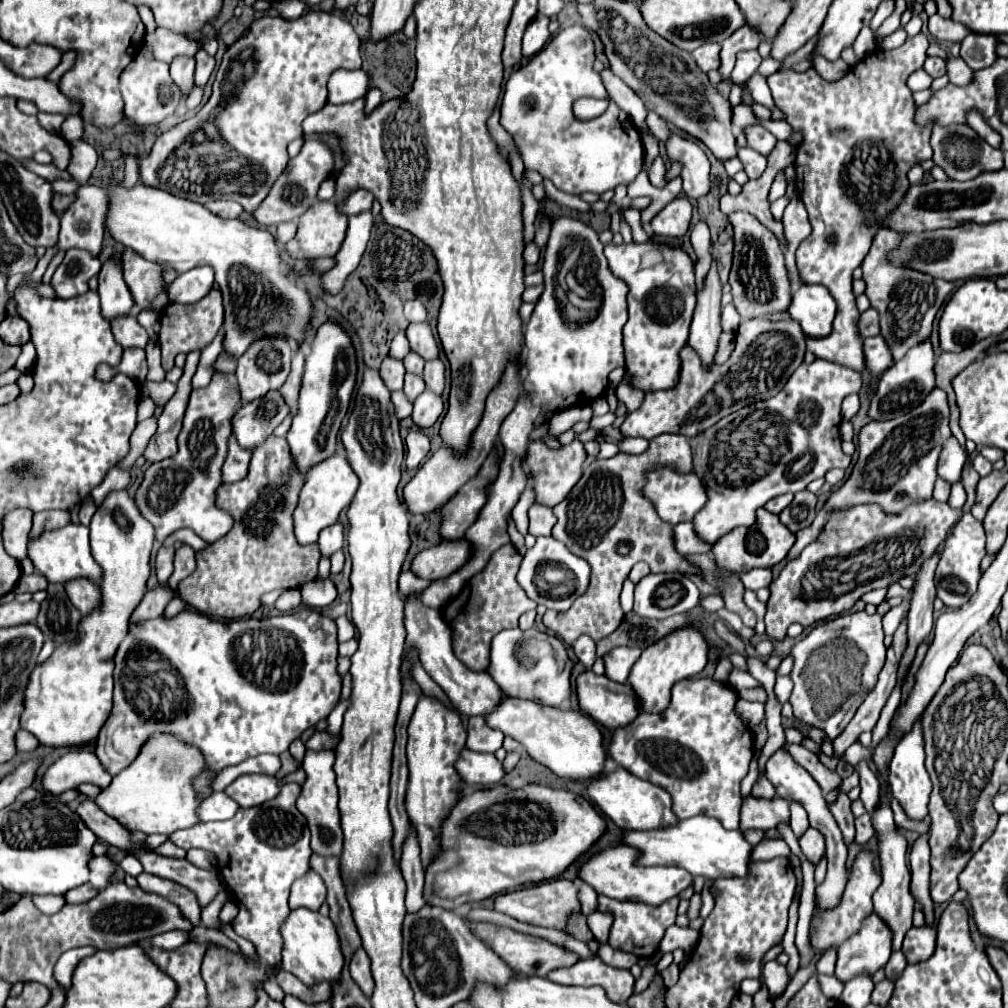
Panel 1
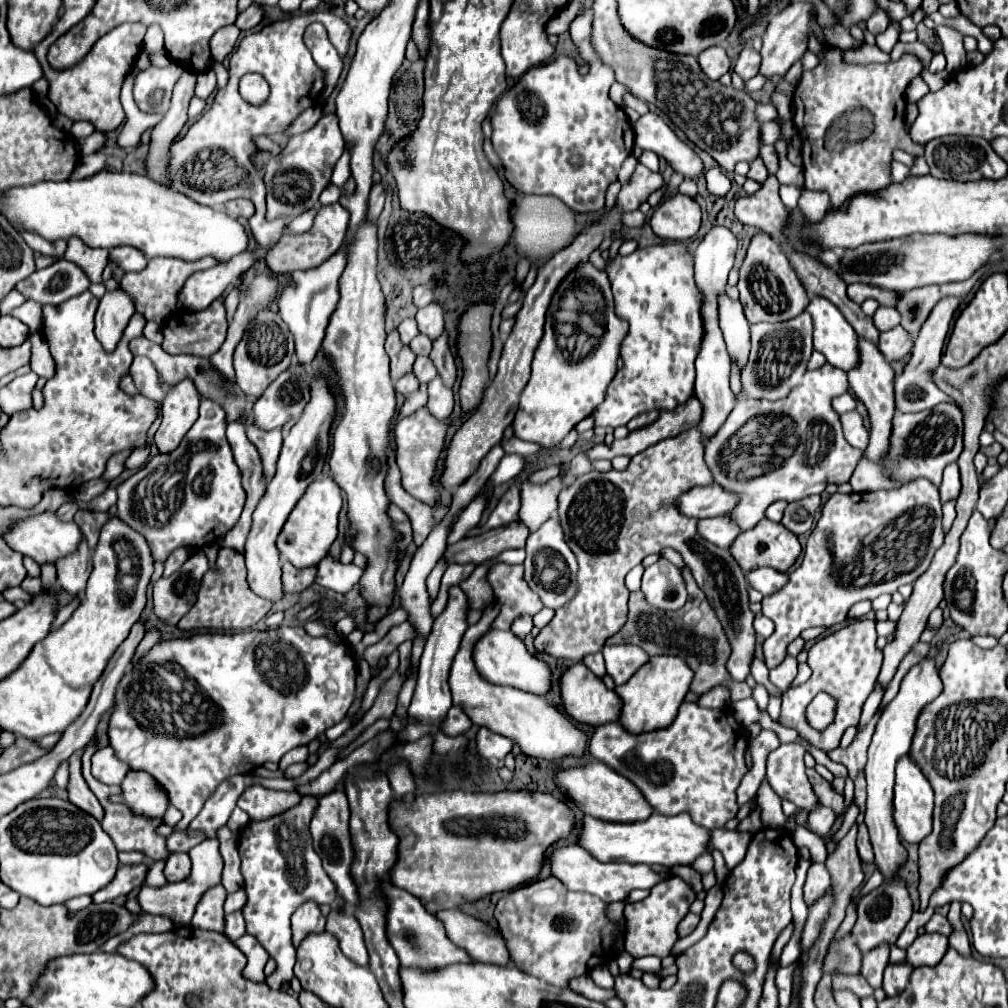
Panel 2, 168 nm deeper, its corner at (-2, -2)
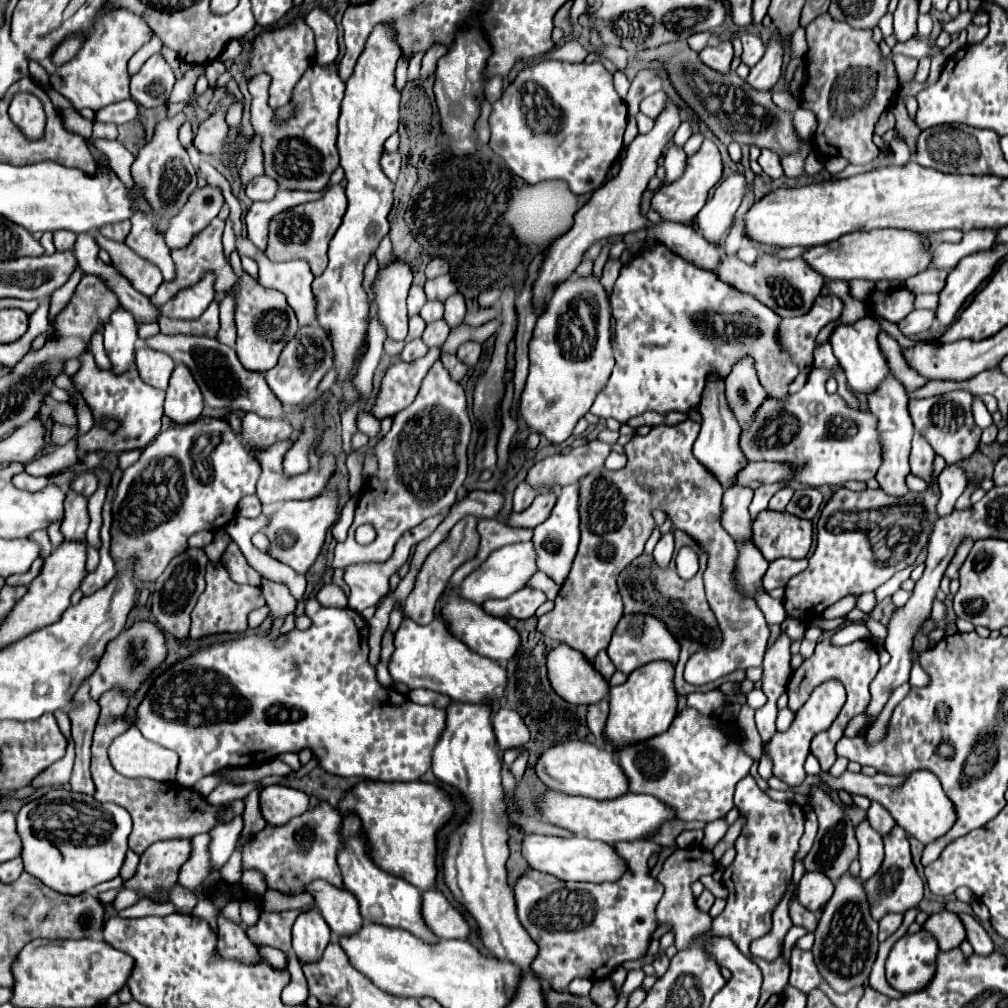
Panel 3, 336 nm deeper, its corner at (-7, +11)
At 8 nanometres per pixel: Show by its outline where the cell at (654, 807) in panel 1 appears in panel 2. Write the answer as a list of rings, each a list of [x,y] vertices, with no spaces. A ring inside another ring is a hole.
[[[601,762],[559,770],[553,776],[553,780],[555,780],[555,786],[559,786],[583,814],[589,814],[599,820],[615,820],[615,822],[643,820],[643,816],[651,816],[653,812],[647,800],[639,796],[639,790],[635,788],[635,784],[631,784],[625,776],[619,776],[615,770],[607,768]]]

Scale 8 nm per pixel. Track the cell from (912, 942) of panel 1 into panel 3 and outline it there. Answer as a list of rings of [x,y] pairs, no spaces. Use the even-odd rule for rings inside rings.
[[[942,911],[942,913],[930,915],[930,919],[924,923],[924,929],[930,935],[934,935],[934,939],[938,941],[940,951],[950,951],[966,939],[966,931],[964,931],[960,919],[956,919],[956,917],[958,917],[956,913]]]

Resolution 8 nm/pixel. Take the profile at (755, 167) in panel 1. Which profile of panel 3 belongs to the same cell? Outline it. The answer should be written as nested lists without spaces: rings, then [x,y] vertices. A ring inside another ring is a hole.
[[[762,149],[760,157],[758,157],[758,163],[760,163],[760,167],[764,169],[764,173],[770,175],[772,179],[778,179],[778,177],[784,175],[784,171],[782,171],[782,167],[780,167],[780,157],[778,157],[776,153],[768,151],[768,149]]]

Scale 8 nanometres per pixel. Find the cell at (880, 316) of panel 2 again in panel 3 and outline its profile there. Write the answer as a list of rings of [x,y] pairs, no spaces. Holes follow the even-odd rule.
[[[921,294],[915,299],[916,309],[931,309],[935,310],[938,306],[938,294]]]

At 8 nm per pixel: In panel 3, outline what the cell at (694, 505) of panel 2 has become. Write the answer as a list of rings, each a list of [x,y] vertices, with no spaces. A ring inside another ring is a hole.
[[[758,461],[758,463],[750,463],[748,467],[744,467],[744,471],[740,471],[740,475],[736,475],[736,483],[734,485],[758,489],[760,485],[778,483],[782,479],[788,479],[790,475],[792,475],[792,467],[790,465]]]

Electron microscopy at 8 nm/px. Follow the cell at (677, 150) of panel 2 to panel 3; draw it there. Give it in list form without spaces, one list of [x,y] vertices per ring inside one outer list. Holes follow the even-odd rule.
[[[658,91],[640,103],[640,111],[646,117],[656,119],[656,115],[660,115],[660,111],[664,111],[664,103],[668,103],[668,95],[664,91]]]

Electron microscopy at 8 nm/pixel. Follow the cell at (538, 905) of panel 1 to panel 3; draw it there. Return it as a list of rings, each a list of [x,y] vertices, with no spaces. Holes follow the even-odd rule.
[[[640,841],[640,843],[618,843],[616,851],[628,861],[628,875],[624,875],[620,881],[616,883],[566,883],[566,881],[558,881],[546,873],[540,871],[526,871],[514,885],[514,899],[516,899],[516,911],[518,911],[518,919],[522,923],[522,927],[528,931],[528,935],[534,939],[534,943],[538,945],[538,955],[532,961],[532,971],[536,975],[540,975],[540,979],[548,981],[556,991],[564,991],[568,987],[568,983],[574,977],[588,977],[590,981],[596,979],[604,979],[610,977],[610,973],[624,961],[634,961],[644,957],[648,943],[650,943],[650,935],[656,929],[654,923],[654,909],[662,897],[662,885],[650,877],[650,867],[648,861],[652,855],[660,855],[662,853],[662,845],[660,843],[652,843],[652,841]],[[550,895],[560,895],[560,911],[556,911],[554,907],[544,909],[542,907],[542,899],[550,897]]]

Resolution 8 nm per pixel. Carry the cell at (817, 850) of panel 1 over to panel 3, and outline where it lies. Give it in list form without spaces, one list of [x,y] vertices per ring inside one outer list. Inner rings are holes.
[[[808,871],[798,887],[798,901],[810,909],[810,911],[818,911],[822,903],[826,903],[832,897],[834,885],[832,881],[820,873],[820,871]]]

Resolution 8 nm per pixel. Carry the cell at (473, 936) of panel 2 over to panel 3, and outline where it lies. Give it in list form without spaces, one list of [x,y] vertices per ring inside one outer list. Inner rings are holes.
[[[438,889],[422,893],[422,915],[426,925],[442,939],[468,939],[472,929],[458,907],[454,907]]]

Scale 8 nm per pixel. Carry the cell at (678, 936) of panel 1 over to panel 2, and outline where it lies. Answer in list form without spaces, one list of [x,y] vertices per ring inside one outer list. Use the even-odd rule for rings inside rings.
[[[689,912],[689,914],[681,920],[681,924],[679,924],[679,936],[687,936],[687,934],[691,934],[691,932],[695,930],[697,924],[699,924],[699,914]]]

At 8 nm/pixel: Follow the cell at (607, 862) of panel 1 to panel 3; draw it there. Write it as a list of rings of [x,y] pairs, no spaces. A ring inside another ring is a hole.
[[[526,835],[522,843],[522,855],[530,867],[550,873],[562,881],[586,881],[586,883],[616,883],[626,871],[628,863],[608,843],[582,839],[582,837],[550,837],[550,835]]]

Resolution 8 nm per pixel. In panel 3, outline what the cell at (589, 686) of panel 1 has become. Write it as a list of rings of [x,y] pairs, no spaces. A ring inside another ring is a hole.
[[[568,645],[548,653],[548,679],[554,691],[572,705],[598,703],[608,697],[610,683],[592,667],[584,655]]]

